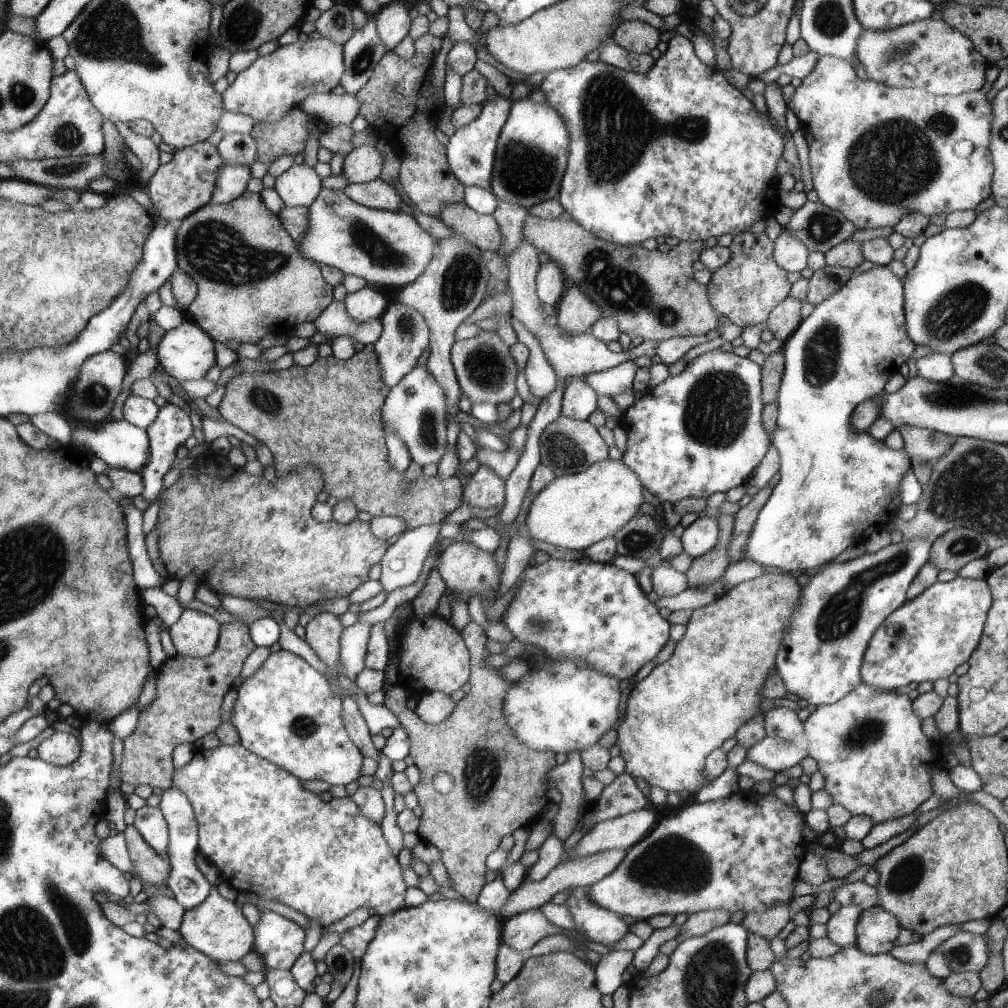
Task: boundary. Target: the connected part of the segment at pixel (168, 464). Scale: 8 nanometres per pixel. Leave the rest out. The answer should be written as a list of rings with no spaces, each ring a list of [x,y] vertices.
[[[168,403],[164,408],[161,408],[155,423],[147,430],[147,436],[150,440],[150,464],[146,464],[142,468],[142,497],[147,501],[149,506],[154,504],[156,496],[160,496],[160,490],[163,488],[163,476],[173,468],[173,464],[177,463],[176,450],[178,446],[186,442],[193,435],[194,429],[190,414],[185,412],[179,406]]]

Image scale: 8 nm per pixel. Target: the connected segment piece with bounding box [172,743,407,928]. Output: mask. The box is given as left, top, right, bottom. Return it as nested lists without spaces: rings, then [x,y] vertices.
[[[242,743],[221,745],[213,750],[197,749],[194,757],[188,764],[184,764],[180,770],[176,770],[173,767],[172,786],[180,788],[186,794],[186,798],[190,800],[190,804],[192,804],[195,818],[198,822],[199,851],[220,870],[226,882],[239,892],[250,892],[266,900],[274,900],[274,902],[286,904],[286,906],[290,906],[290,908],[294,908],[294,910],[304,914],[308,920],[310,918],[312,920],[314,918],[320,920],[323,928],[344,919],[360,907],[368,908],[373,914],[393,914],[396,913],[396,910],[403,910],[406,907],[404,892],[406,892],[407,882],[402,878],[401,865],[398,864],[396,856],[392,854],[386,838],[382,836],[381,824],[368,819],[359,810],[359,807],[350,800],[349,796],[346,798],[332,798],[332,800],[324,802],[318,794],[313,794],[306,788],[303,788],[302,781],[295,778],[294,775],[289,774],[282,767],[275,766],[274,763],[270,763],[267,759],[259,758],[254,752],[248,751]]]

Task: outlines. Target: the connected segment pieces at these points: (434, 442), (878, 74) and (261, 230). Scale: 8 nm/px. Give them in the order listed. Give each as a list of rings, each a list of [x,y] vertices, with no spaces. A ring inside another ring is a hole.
[[[426,364],[416,366],[394,386],[383,406],[383,426],[392,428],[401,442],[406,444],[412,462],[425,467],[437,464],[447,453],[447,396]]]
[[[934,17],[902,24],[892,30],[864,30],[856,56],[868,79],[891,88],[920,88],[936,95],[960,95],[978,91],[987,78],[986,60],[958,30]]]
[[[244,193],[228,204],[208,203],[178,226],[178,269],[192,276],[199,289],[188,312],[216,344],[226,344],[236,352],[245,344],[257,345],[270,333],[289,336],[298,324],[314,322],[333,302],[333,287],[324,279],[321,266],[300,254],[298,244],[283,227],[279,216],[268,210],[260,194]]]

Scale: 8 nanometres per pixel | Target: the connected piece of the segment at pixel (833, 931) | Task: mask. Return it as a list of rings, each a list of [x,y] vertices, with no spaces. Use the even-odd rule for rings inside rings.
[[[856,904],[842,906],[826,924],[828,928],[827,938],[834,940],[836,944],[840,944],[842,947],[856,944],[856,940],[858,940],[856,926],[858,926],[858,920],[860,920],[860,914],[863,910],[862,906],[856,906]]]

